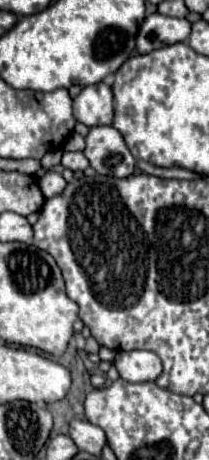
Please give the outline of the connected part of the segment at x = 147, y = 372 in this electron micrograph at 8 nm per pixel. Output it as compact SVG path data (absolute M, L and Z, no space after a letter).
M130 350L118 352L114 366L122 380L128 382L146 382L156 380L162 372L160 358L150 350Z

